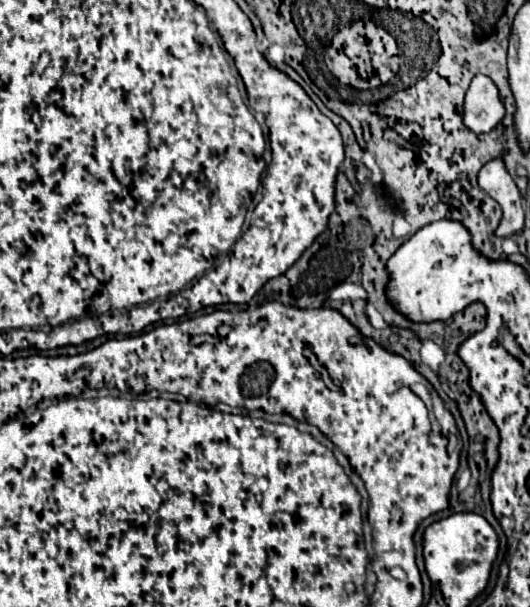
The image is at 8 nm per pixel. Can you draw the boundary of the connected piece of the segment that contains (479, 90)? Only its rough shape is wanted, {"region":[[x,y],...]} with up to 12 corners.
{"region":[[476,75],[464,101],[464,125],[488,133],[504,117],[498,89]]}

